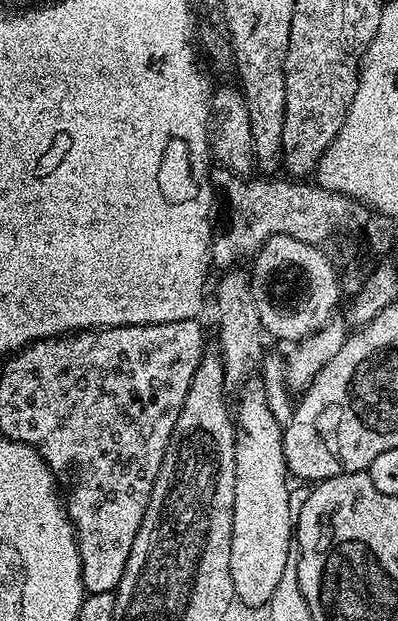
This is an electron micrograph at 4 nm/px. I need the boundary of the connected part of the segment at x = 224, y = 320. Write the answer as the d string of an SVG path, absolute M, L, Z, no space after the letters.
M237 268L229 272L217 284L217 324L221 327L221 349L219 355L225 364L225 383L237 390L262 367L261 336L263 329L259 322L259 309L255 307L255 294L251 290L251 276L248 271Z

